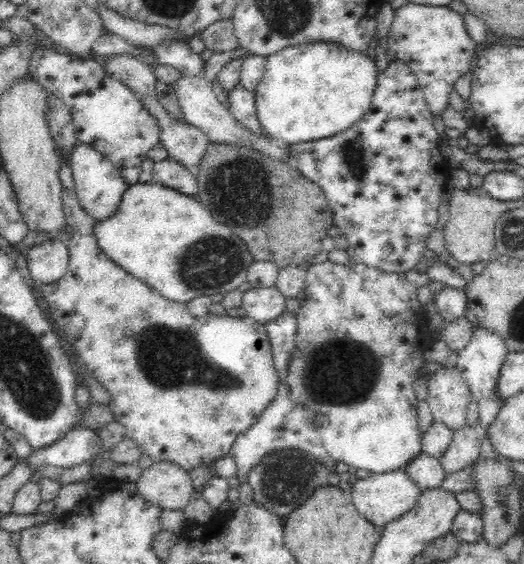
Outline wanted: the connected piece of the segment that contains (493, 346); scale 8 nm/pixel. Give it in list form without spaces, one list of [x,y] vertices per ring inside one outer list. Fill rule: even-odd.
[[[478,326],[473,328],[472,337],[466,347],[457,352],[458,363],[456,367],[468,383],[471,396],[476,398],[476,402],[478,402],[480,426],[482,428],[486,428],[496,418],[496,413],[503,406],[503,402],[495,397],[495,391],[496,380],[499,378],[508,351],[504,340],[498,334]]]

